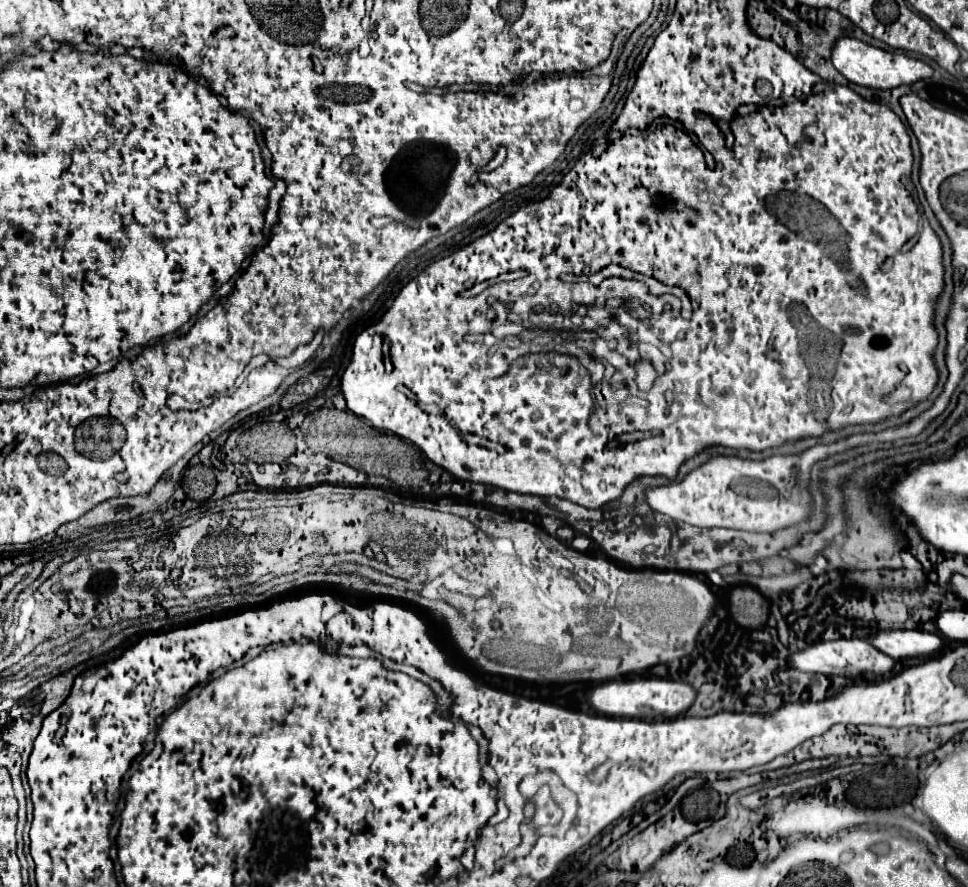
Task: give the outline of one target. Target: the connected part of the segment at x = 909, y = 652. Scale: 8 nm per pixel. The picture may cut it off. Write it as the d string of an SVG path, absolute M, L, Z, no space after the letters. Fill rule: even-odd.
M905 629L879 631L869 641L871 641L871 645L875 645L879 651L891 655L893 659L929 657L945 645L945 639L935 633L905 631Z

